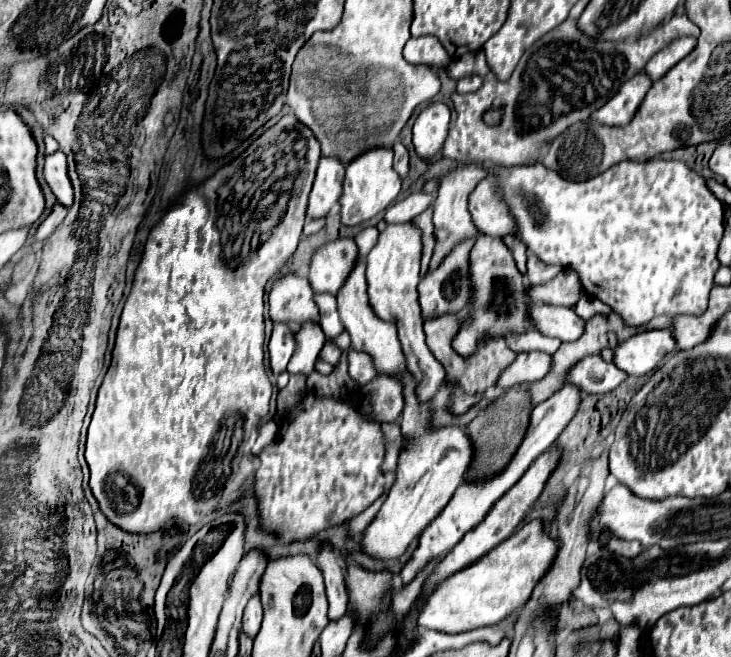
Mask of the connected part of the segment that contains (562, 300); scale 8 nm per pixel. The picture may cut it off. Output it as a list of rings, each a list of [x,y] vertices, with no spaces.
[[[563,269],[555,279],[543,283],[543,285],[529,285],[527,295],[533,297],[533,301],[545,301],[551,305],[563,305],[563,307],[573,307],[581,295],[583,287],[579,283],[579,277],[571,269]]]

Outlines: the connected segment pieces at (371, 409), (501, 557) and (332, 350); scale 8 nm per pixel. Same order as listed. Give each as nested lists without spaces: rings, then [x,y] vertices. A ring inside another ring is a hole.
[[[377,375],[371,383],[361,387],[363,409],[371,419],[395,423],[403,411],[403,393],[397,379]]]
[[[539,519],[519,527],[511,537],[491,549],[487,555],[467,565],[435,587],[421,605],[417,627],[435,629],[439,633],[463,633],[499,623],[507,615],[525,607],[537,581],[547,573],[557,553],[557,539],[543,533]]]
[[[327,341],[327,343],[325,343],[325,347],[321,349],[319,357],[321,357],[321,359],[325,359],[327,363],[331,363],[333,367],[337,367],[337,363],[339,363],[339,359],[341,359],[341,349],[337,349],[331,341]]]

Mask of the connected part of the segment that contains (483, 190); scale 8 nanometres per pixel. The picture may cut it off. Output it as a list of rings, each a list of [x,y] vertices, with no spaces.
[[[489,177],[483,179],[469,197],[469,213],[475,227],[489,237],[517,235],[517,223],[505,199],[497,191],[497,183]]]

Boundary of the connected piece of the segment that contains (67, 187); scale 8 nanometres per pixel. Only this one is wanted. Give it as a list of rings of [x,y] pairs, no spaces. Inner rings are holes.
[[[61,151],[45,157],[45,181],[49,183],[51,191],[55,193],[57,201],[65,207],[73,205],[73,187],[67,175],[67,159]]]

